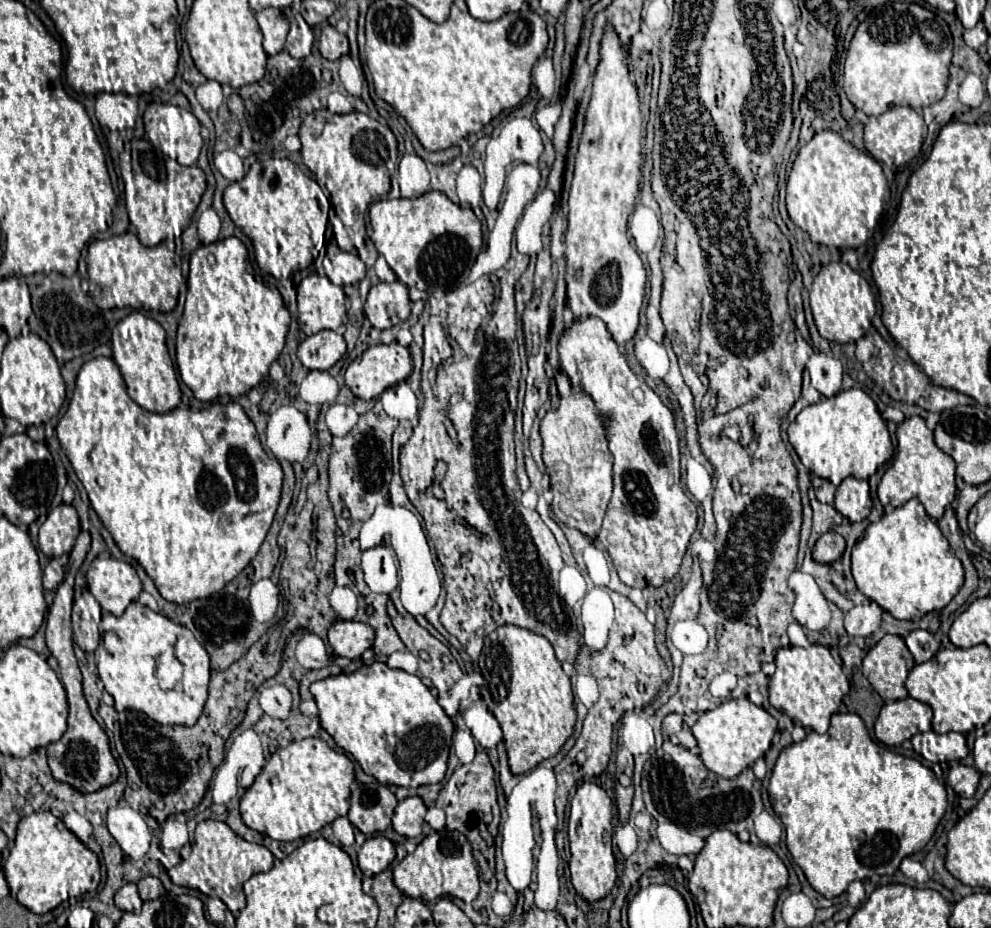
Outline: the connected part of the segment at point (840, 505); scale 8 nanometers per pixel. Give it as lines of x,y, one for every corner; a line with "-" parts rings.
847,477
837,487
835,509
849,521
863,521
871,511
871,495
867,479

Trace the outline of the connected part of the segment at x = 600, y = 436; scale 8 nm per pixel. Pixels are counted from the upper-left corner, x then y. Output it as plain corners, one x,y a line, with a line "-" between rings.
571,385
571,393
559,395
555,407
547,411
541,421
543,463
549,471
553,489
553,509
559,523
565,523
587,537
595,537
613,491
613,455
607,447
605,417
595,409
593,399
581,389

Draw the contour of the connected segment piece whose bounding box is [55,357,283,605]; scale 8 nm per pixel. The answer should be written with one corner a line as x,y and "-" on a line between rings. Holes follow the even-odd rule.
95,357
79,369
73,399
55,431
117,547
141,563
163,599
181,605
221,591
249,565
265,541
279,503
283,471
263,451
255,425
239,403
213,403
199,411
177,407
169,413
151,413
127,395
115,361
-
201,485
211,485
211,497
199,497
201,491
209,493

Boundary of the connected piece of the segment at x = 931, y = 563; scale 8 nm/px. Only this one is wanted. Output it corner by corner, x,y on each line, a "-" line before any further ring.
909,499
905,505
891,509
877,523
871,523
865,529
863,537
853,545
851,551
851,573
857,589
897,619
915,619
927,615
929,611
943,609
963,585
961,561
951,551
947,539
937,527
937,521
925,513
921,501
917,499

